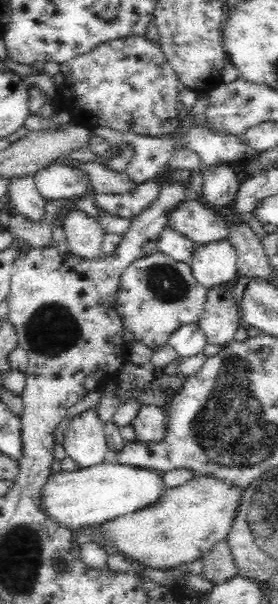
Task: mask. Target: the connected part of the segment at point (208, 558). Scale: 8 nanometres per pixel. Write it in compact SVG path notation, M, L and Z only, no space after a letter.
M225 540L215 544L208 552L200 555L205 578L220 584L237 575L236 565Z

